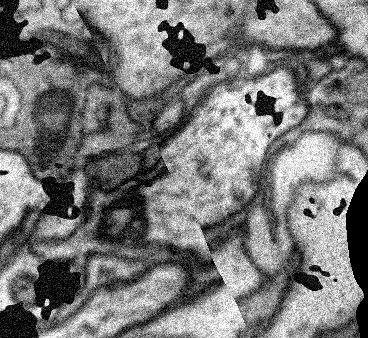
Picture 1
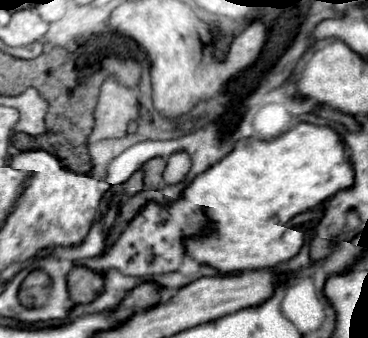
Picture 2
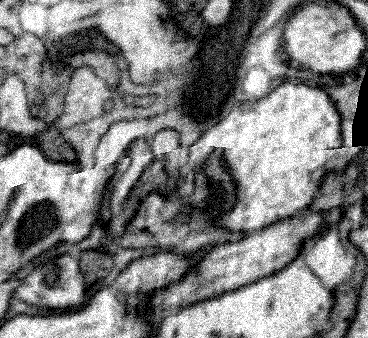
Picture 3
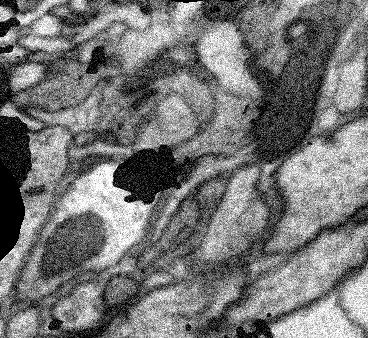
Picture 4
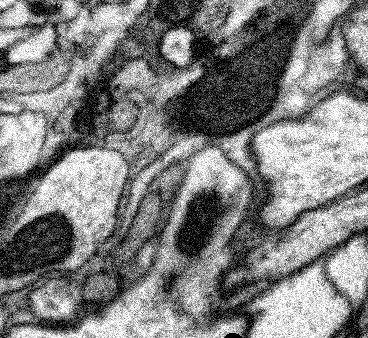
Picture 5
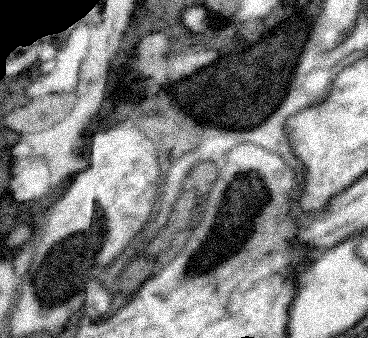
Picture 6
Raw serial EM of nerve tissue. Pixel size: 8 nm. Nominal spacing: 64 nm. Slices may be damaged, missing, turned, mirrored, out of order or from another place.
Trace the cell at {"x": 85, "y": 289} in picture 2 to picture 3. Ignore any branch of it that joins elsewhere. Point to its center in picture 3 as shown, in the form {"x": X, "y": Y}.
{"x": 95, "y": 266}

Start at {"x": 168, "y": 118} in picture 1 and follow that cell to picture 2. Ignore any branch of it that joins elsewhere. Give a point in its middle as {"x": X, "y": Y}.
{"x": 177, "y": 167}

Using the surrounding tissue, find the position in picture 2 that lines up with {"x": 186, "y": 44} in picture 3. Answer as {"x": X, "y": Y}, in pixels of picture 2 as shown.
{"x": 211, "y": 74}

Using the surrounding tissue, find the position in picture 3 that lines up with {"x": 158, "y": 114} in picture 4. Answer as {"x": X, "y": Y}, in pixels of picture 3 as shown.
{"x": 79, "y": 91}

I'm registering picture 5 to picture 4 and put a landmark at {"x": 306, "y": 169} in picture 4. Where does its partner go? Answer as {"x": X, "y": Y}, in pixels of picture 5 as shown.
{"x": 270, "y": 149}

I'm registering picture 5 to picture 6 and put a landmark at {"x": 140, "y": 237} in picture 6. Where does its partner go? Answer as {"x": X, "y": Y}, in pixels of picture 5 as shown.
{"x": 107, "y": 254}

